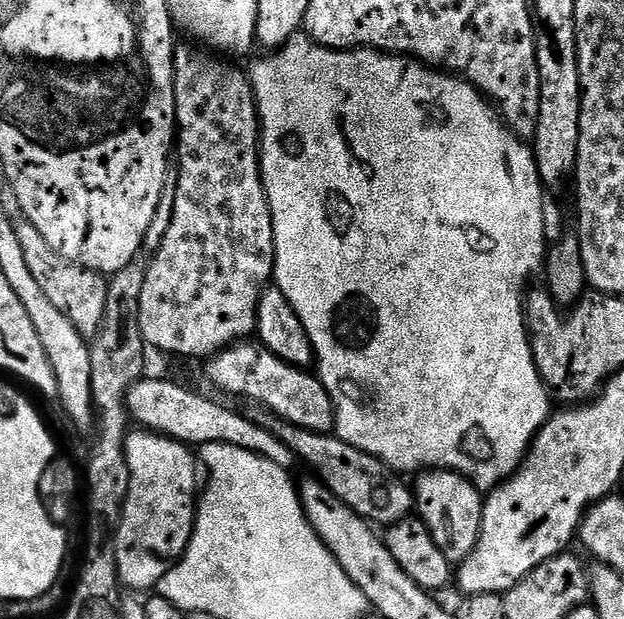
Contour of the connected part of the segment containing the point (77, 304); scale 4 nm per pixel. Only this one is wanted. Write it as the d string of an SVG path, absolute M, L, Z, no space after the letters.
M27 222L17 223L16 237L22 245L22 258L30 266L30 274L38 281L38 286L42 286L42 291L54 306L54 310L70 318L70 326L74 326L74 330L78 330L82 338L96 336L106 314L109 277L103 272L83 268L75 260L62 258L62 254L58 254L54 246L50 246L50 242L42 238L42 234L38 234L38 226Z

